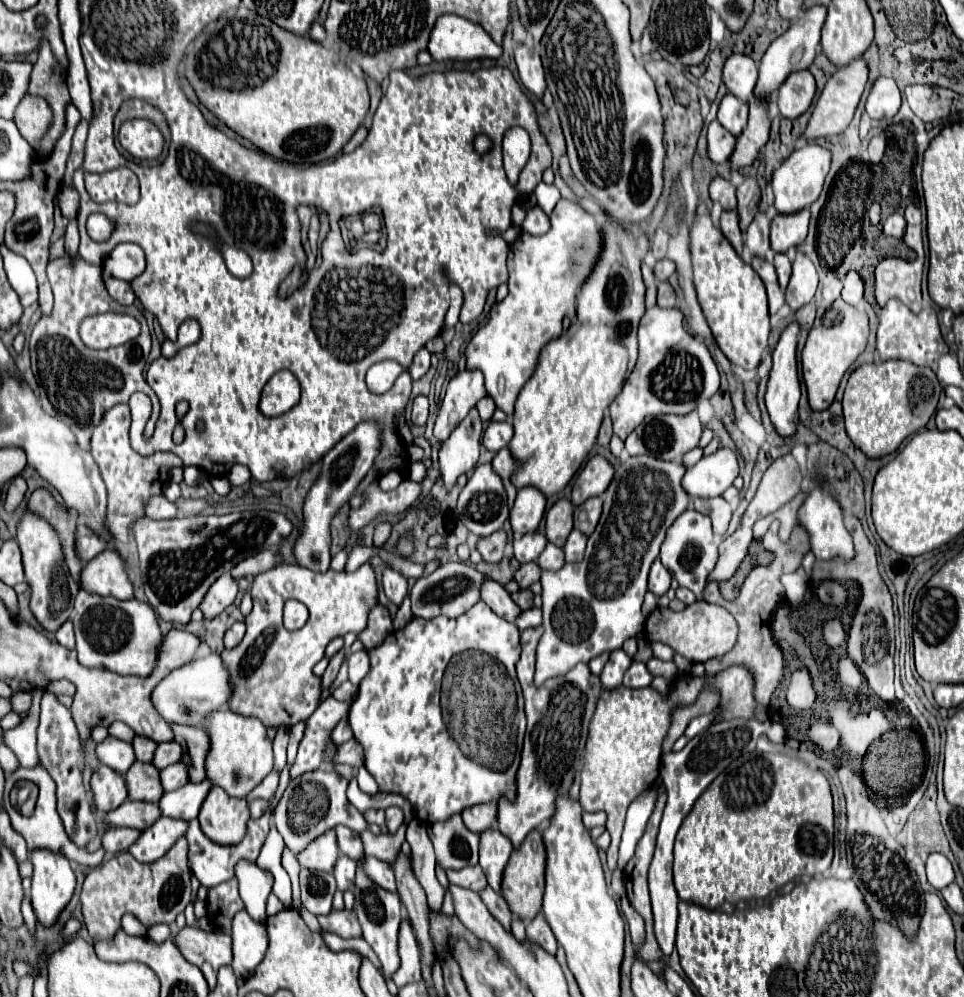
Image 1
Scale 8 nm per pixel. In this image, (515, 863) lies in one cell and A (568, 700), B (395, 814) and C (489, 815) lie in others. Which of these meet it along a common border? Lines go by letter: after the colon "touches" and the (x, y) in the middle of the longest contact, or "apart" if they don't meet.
A: touches (525, 837)
B: apart
C: apart

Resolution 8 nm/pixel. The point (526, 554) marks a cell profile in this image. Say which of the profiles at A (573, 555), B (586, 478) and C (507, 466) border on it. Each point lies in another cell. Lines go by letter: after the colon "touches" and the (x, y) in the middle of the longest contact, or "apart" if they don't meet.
A: apart
B: apart
C: apart

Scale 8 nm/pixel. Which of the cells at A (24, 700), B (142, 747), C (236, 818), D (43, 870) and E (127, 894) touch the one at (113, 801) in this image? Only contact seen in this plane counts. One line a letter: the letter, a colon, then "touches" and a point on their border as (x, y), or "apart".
A: apart
B: apart
C: apart
D: apart
E: apart

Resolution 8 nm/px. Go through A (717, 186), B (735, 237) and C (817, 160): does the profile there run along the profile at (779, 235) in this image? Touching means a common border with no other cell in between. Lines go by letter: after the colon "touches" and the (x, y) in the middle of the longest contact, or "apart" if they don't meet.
A: apart
B: apart
C: touches (795, 211)

